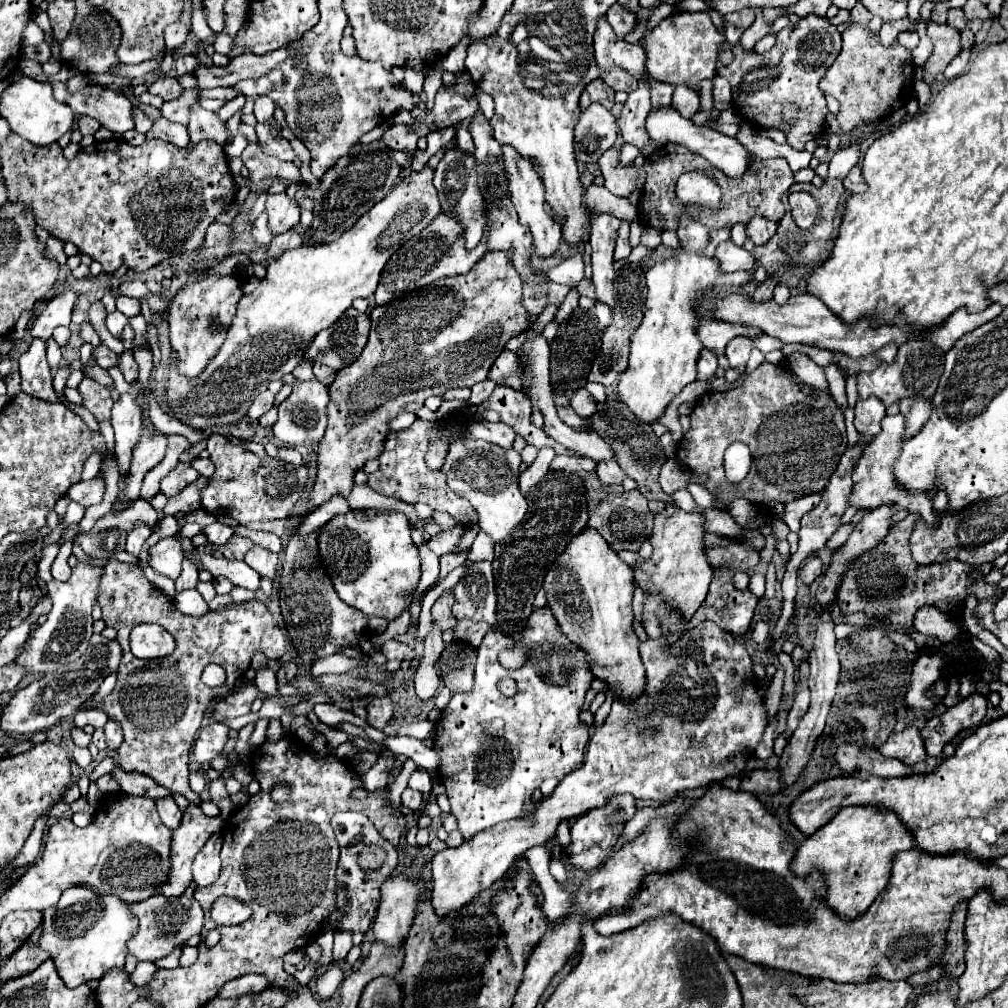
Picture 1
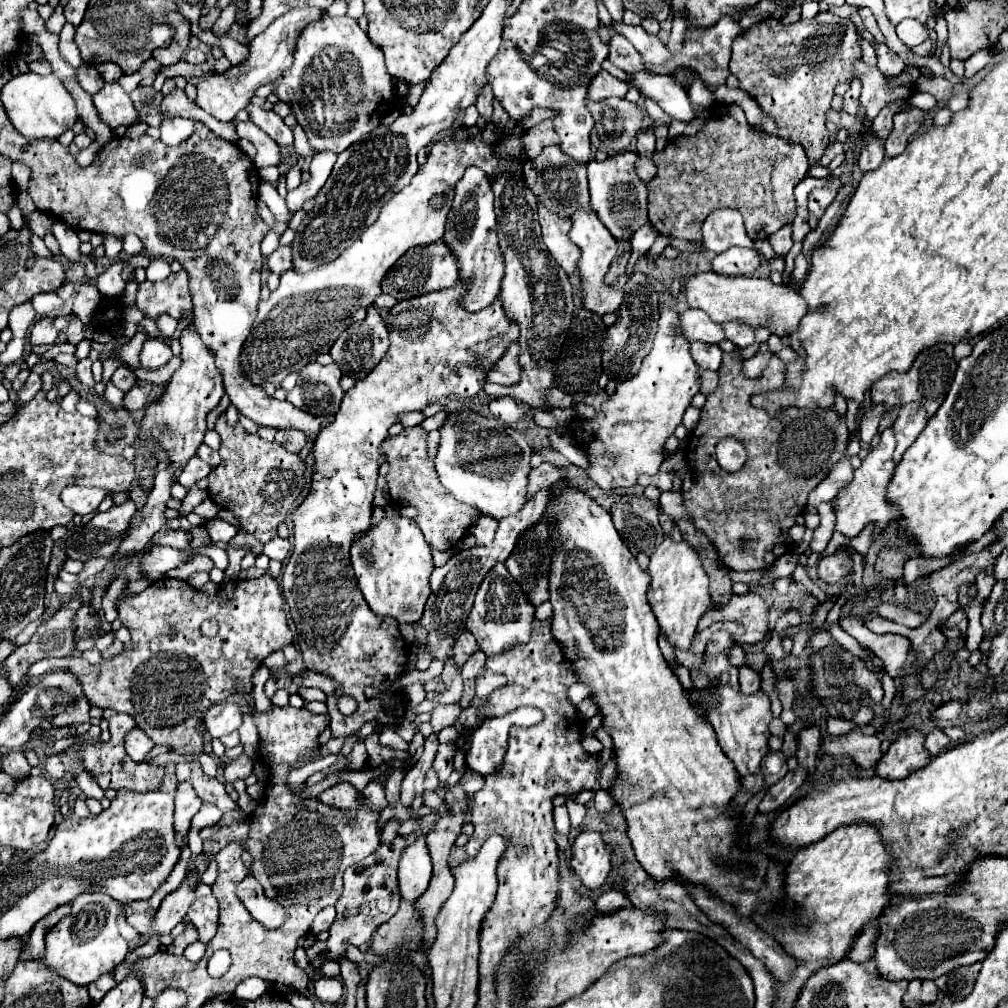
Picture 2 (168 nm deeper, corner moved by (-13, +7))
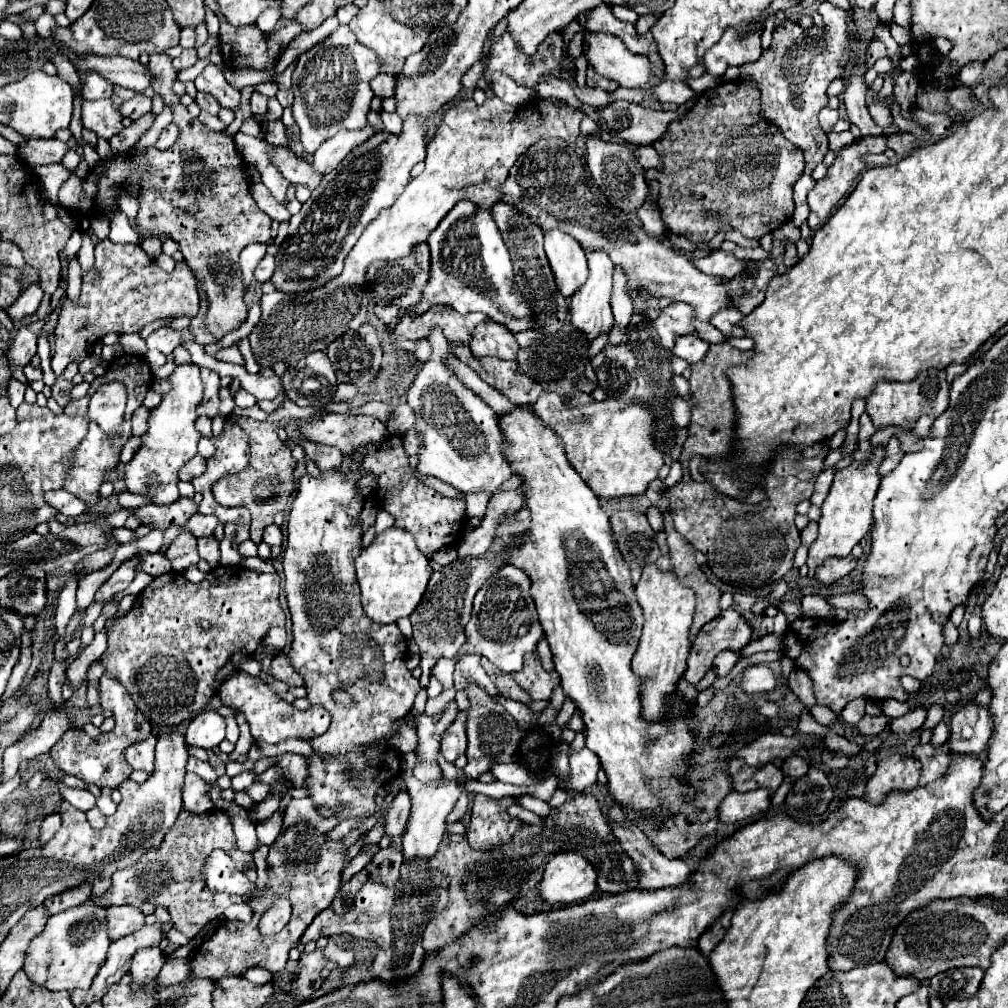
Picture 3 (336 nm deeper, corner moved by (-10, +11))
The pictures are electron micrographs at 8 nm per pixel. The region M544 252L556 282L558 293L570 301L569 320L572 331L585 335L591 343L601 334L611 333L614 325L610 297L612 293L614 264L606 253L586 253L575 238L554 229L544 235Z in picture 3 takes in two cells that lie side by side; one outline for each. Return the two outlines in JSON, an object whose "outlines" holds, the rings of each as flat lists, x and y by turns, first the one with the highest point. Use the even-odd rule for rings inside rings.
{"outlines":[[[554,229,544,235,544,252,558,293,569,300,589,277,586,251,575,238]],[[596,251,596,253,586,253,588,258,588,270,589,277,585,282,585,285,581,286,580,290,577,290,573,297,570,297,569,307,569,320,572,331,585,335,587,343,591,343,601,334,606,332,611,333,614,325,613,314,611,312,610,297,612,293,614,264,610,261,610,256,606,253]]]}

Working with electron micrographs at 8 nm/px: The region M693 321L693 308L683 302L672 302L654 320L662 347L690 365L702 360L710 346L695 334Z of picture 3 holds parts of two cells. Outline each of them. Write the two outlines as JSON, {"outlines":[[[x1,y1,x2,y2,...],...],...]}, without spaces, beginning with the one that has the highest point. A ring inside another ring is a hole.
{"outlines":[[[672,302,661,309,661,314,654,320,654,329,657,329,662,347,671,351,674,348,675,339,695,333,693,321,693,308,683,302]],[[691,333,675,339,674,348,672,348,670,353,673,357,677,356,693,365,705,357,709,346,708,342,702,340,695,333]]]}

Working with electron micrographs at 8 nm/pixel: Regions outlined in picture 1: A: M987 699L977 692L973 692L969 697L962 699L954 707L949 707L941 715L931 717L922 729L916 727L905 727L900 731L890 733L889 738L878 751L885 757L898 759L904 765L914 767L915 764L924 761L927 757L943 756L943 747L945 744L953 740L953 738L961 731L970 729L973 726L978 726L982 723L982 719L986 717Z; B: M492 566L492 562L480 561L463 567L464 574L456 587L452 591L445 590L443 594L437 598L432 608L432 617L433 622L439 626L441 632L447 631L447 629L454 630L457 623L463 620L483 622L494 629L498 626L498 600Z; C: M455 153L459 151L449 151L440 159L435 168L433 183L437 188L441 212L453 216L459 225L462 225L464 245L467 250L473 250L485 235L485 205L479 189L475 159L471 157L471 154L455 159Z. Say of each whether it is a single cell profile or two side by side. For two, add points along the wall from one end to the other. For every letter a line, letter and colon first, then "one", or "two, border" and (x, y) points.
A: two, border (920, 729), (919, 733), (924, 745), (924, 751), (928, 756)
B: two, border (452, 591), (453, 603), (451, 614), (457, 622)
C: one

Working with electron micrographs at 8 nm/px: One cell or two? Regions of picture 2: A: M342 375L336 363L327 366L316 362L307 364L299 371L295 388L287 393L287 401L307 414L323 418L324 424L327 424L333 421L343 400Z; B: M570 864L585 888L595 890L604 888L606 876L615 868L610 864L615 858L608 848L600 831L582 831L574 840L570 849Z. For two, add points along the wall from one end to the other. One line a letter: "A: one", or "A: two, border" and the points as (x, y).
A: one
B: one

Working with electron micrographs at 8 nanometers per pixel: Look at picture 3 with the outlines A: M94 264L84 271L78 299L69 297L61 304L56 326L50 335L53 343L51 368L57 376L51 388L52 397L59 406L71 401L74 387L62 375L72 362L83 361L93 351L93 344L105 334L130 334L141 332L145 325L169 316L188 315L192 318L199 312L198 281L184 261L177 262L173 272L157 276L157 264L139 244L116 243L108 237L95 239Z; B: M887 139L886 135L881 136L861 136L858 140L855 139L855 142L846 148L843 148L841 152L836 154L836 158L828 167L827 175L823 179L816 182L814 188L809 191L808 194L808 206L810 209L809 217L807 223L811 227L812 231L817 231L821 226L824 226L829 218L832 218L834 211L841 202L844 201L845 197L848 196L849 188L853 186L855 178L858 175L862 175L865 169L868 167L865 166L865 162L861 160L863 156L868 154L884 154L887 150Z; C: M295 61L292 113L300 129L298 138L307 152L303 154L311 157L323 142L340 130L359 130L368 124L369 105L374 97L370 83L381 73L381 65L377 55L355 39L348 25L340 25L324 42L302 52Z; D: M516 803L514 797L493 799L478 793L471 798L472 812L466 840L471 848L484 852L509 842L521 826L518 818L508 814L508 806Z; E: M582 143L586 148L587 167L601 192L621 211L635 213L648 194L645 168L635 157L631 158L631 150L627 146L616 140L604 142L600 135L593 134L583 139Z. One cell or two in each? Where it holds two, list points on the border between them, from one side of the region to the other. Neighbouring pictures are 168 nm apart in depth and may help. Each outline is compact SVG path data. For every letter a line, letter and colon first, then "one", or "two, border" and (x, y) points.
A: one
B: one
C: one
D: one
E: one

